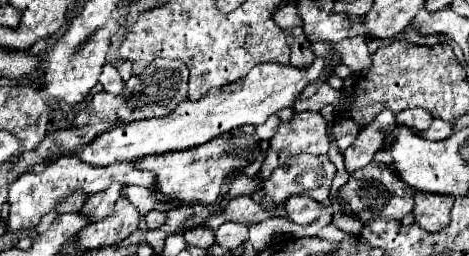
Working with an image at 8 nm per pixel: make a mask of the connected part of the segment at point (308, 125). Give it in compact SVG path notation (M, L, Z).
M293 112L293 118L281 122L271 136L271 148L265 154L263 166L257 172L265 182L271 172L287 160L287 156L299 154L325 154L327 152L327 122L319 112Z

